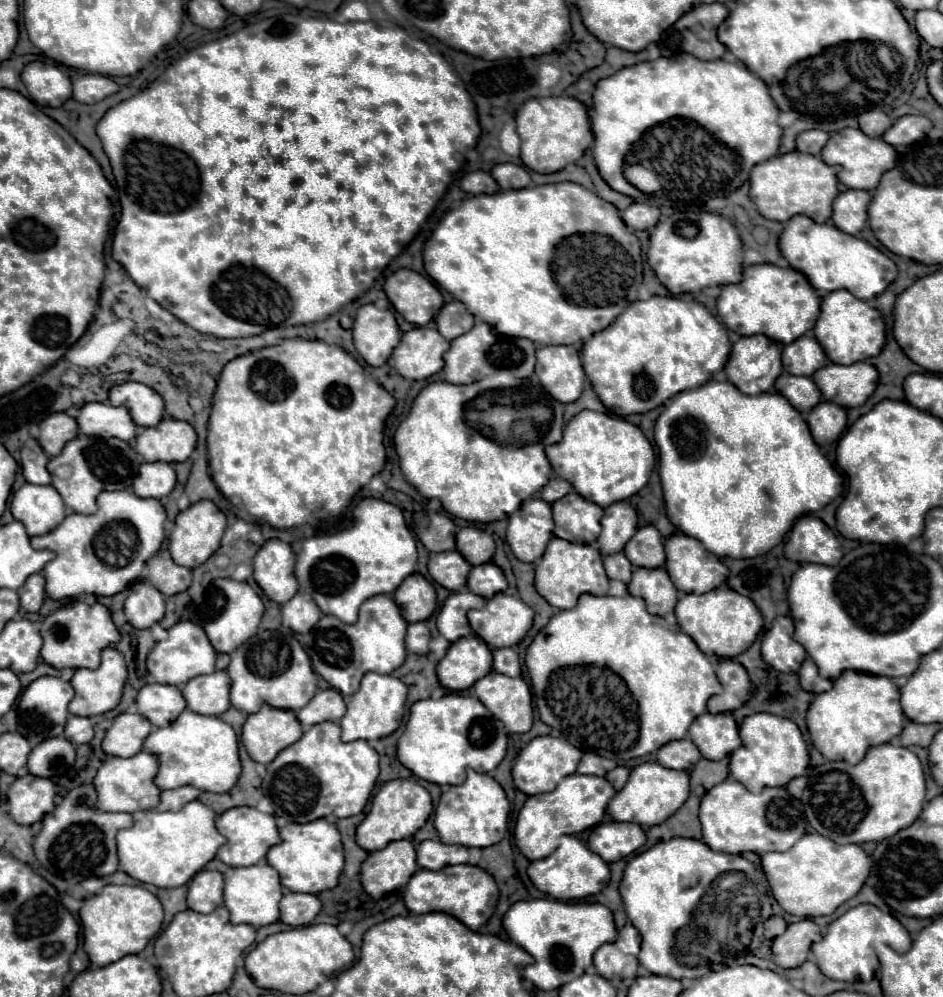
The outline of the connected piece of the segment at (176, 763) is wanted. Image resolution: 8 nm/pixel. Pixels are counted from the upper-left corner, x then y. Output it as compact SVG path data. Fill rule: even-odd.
M182 711L180 717L168 727L160 727L148 735L144 749L154 753L160 761L156 785L160 789L176 789L182 785L194 785L202 791L226 793L234 787L240 775L238 739L234 729L220 717L196 715L194 711Z

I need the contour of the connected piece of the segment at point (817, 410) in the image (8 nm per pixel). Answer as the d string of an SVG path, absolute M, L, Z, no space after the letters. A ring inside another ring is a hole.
M820 401L808 413L806 421L808 421L808 427L810 427L816 443L830 445L830 443L836 443L840 439L842 431L846 429L846 409L836 403Z

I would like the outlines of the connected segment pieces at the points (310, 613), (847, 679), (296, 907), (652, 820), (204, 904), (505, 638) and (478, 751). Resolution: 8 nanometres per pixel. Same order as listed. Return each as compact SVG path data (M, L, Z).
M296 593L288 603L282 605L282 625L296 631L308 633L320 619L320 607L306 593Z
M844 671L830 691L814 697L808 708L806 724L812 745L826 759L856 765L864 759L870 747L888 743L902 733L904 711L900 707L900 689L884 675Z
M286 893L280 901L280 921L290 927L310 925L320 913L322 903L316 895Z
M642 763L632 769L628 783L616 797L608 803L608 813L614 821L638 823L642 827L652 827L664 823L672 817L690 795L690 777L686 771L672 771L660 767L660 763Z
M200 871L188 885L188 907L198 913L212 913L222 905L224 877L218 871Z
M496 593L482 609L468 611L474 633L490 647L514 647L532 627L534 611L518 597Z
M450 693L440 699L416 701L410 707L410 719L406 723L402 737L398 739L398 761L424 781L430 781L436 785L460 785L460 783L464 783L466 767L472 767L474 771L480 771L480 773L494 771L500 765L500 761L504 759L506 747L508 747L508 733L504 729L504 723L500 719L496 719L480 703L480 699L476 699L472 695Z

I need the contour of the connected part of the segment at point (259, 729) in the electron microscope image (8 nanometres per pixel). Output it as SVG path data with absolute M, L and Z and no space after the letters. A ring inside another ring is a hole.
M264 705L258 713L248 715L242 727L242 743L250 757L268 765L284 747L290 747L304 733L294 711Z

